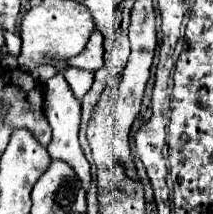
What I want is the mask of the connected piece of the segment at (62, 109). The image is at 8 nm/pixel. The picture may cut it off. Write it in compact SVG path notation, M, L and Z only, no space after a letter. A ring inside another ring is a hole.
M56 73L52 79L46 81L46 91L44 91L44 115L52 127L52 143L48 145L48 153L52 159L62 159L68 165L74 167L74 171L78 171L78 177L82 179L82 183L88 187L90 185L90 163L82 151L82 145L78 141L78 129L80 129L80 109L82 103L74 97L72 89L68 87L66 79L62 73Z

